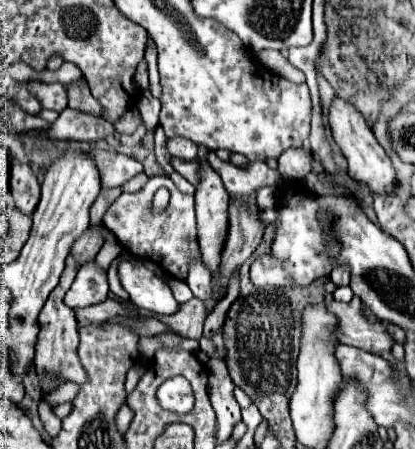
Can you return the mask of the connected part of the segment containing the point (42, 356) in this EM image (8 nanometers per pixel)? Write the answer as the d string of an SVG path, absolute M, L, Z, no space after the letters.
M69 255L67 261L65 261L65 271L61 275L61 281L59 285L51 291L47 303L43 305L41 309L41 315L39 315L39 325L41 325L41 331L39 331L39 341L37 341L37 351L35 351L35 371L39 377L43 375L55 375L61 379L61 383L65 381L75 381L75 379L85 379L87 373L83 369L83 365L79 363L79 355L77 355L77 349L79 349L79 333L77 333L77 319L75 319L75 313L73 309L69 309L65 303L63 303L63 295L67 293L67 289L71 287L75 275L77 275L77 269L79 265L75 263L75 259Z

